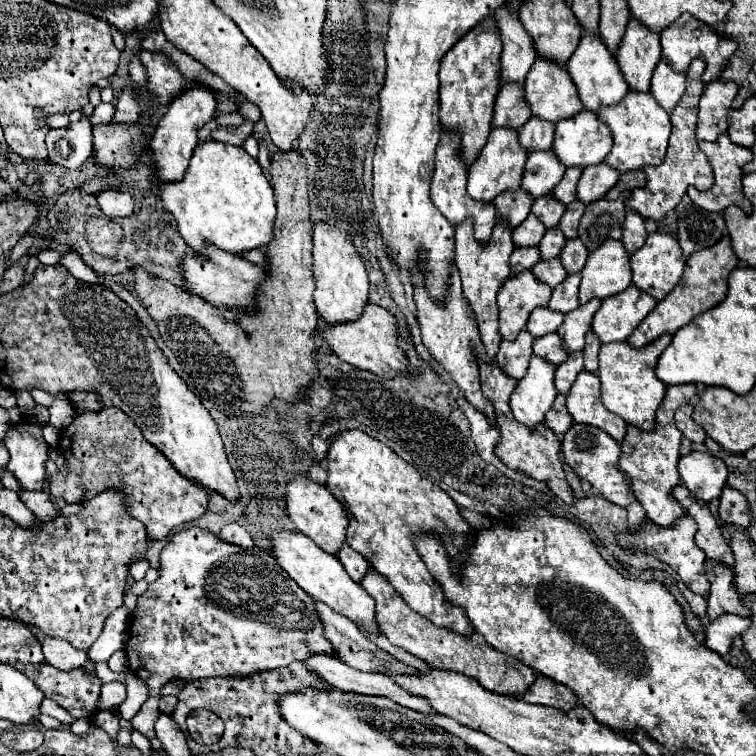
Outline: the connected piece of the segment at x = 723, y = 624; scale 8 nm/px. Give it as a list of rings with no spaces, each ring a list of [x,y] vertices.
[[[731,614],[719,616],[717,620],[711,622],[707,630],[705,646],[725,656],[733,644],[733,638],[741,636],[747,628],[751,628],[751,618],[741,618],[741,616],[731,616]]]

